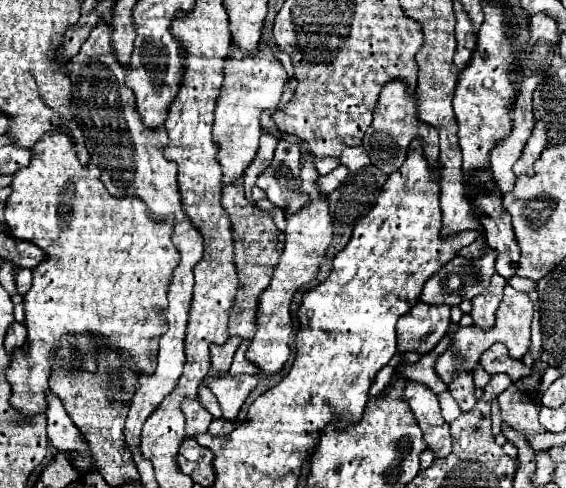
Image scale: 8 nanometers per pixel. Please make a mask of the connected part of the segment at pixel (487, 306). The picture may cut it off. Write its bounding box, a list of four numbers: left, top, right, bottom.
[472,274,506,330]

